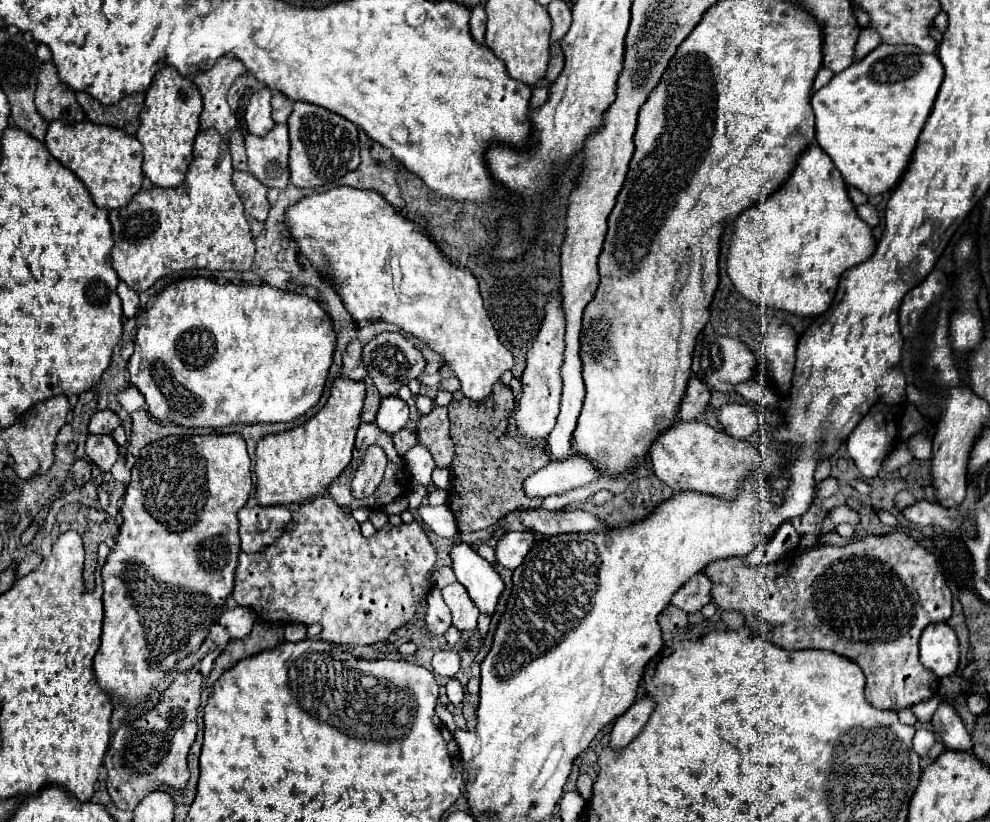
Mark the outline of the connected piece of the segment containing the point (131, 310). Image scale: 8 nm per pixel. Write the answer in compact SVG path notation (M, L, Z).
M119 282L117 286L117 294L123 302L123 316L131 318L137 314L137 306L139 306L139 294L135 290L131 290L125 282Z

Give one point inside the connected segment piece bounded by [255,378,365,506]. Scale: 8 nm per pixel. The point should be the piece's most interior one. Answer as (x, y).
(291, 466)

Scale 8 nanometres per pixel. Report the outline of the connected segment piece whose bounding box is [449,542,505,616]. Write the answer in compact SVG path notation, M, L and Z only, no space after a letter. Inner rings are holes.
M453 544L449 550L451 570L455 572L457 582L461 582L469 598L477 604L481 614L493 614L497 600L505 588L501 576L487 564L469 544Z

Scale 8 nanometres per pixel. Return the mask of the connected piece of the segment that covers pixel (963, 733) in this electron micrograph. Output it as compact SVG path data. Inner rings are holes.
M941 702L931 718L933 730L941 736L945 748L969 752L971 750L971 734L965 730L961 718L957 716L955 708L951 704Z

